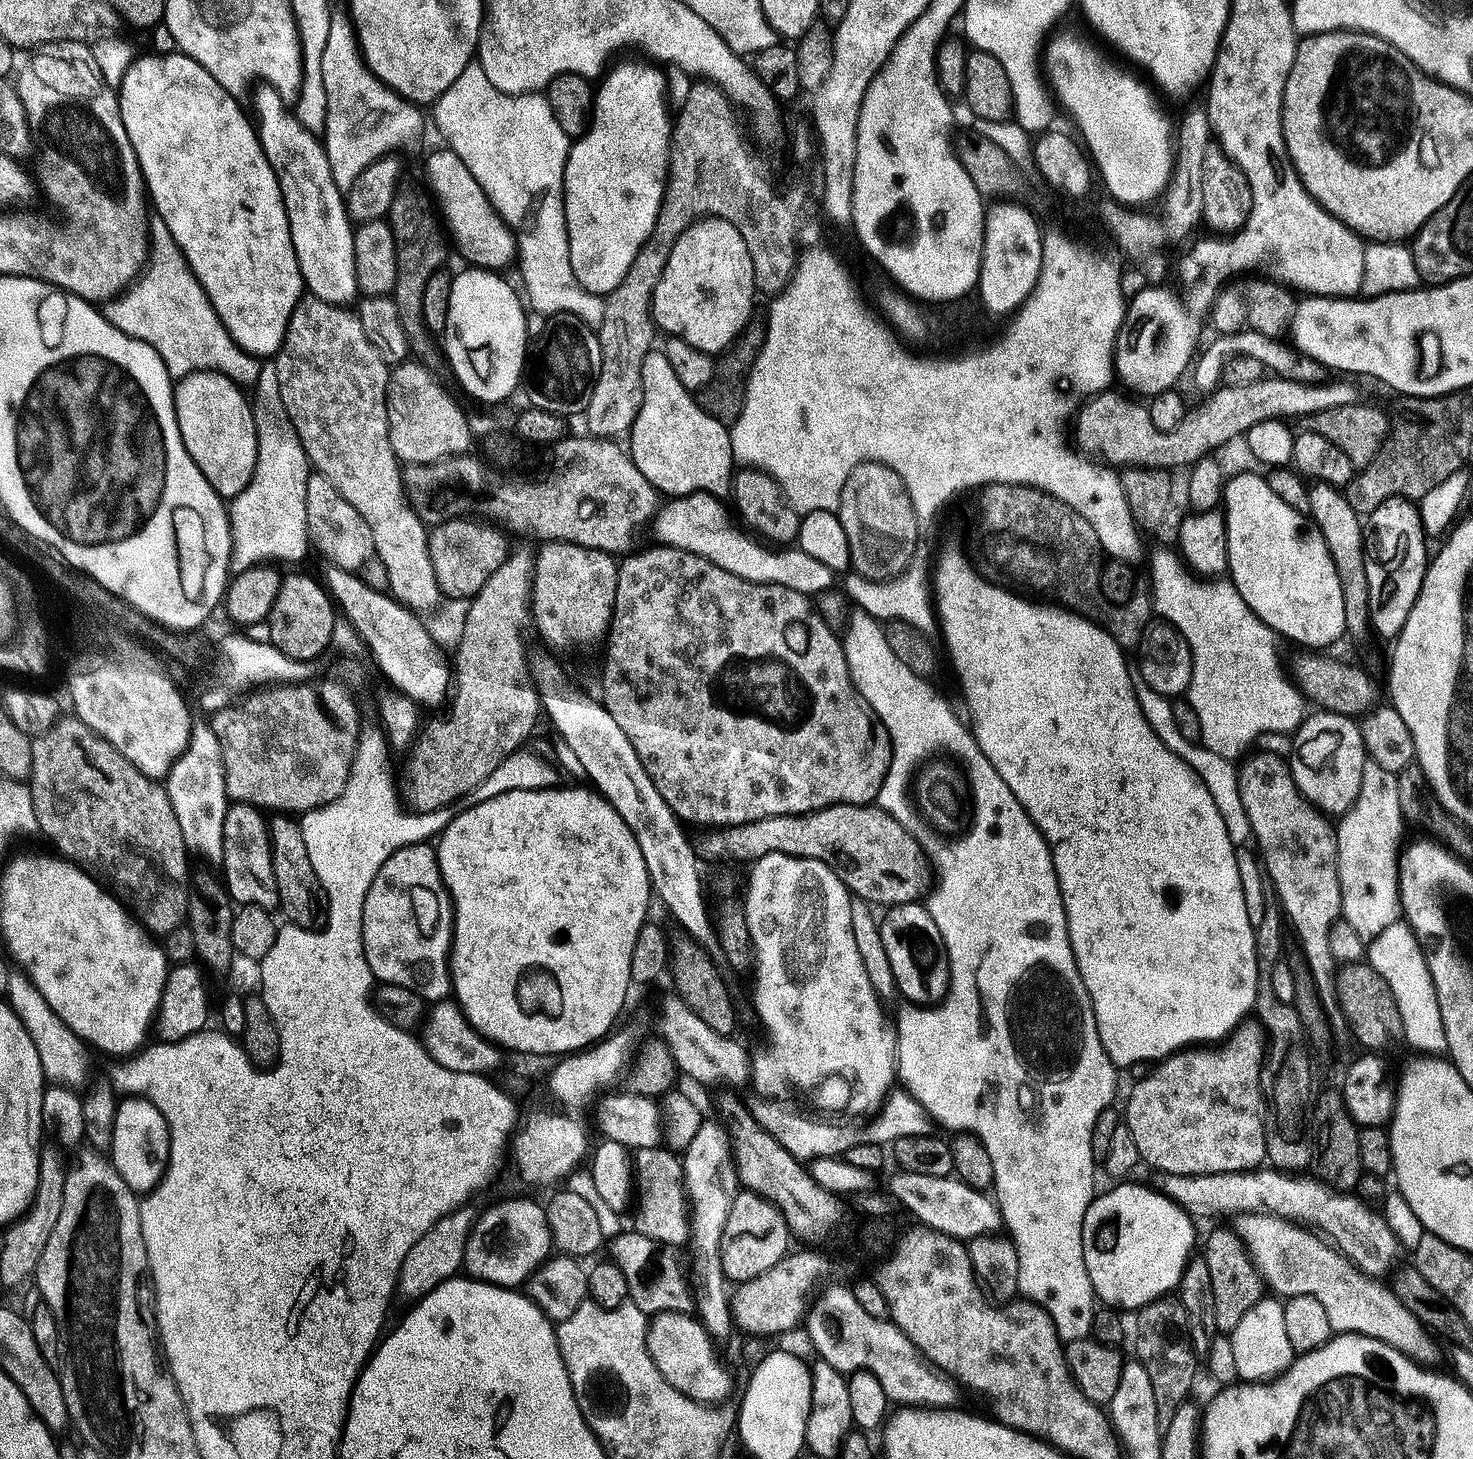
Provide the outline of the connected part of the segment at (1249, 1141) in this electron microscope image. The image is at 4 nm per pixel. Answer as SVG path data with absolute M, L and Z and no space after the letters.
M1245 1022L1228 1037L1223 1046L1215 1050L1185 1050L1157 1063L1151 1074L1135 1085L1136 1089L1128 1100L1128 1116L1126 1112L1126 1123L1140 1151L1141 1161L1157 1173L1179 1176L1257 1171L1268 1154L1263 1115L1265 1056L1264 1025Z

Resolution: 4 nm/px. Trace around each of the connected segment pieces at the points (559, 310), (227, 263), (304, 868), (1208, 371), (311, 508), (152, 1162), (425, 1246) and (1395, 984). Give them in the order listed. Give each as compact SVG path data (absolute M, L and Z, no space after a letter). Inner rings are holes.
M470 66L464 71L462 78L458 78L458 82L454 82L450 90L446 90L442 99L436 101L434 111L436 124L440 127L441 134L448 139L447 147L458 154L462 162L466 162L470 174L478 178L478 186L486 190L494 210L498 210L509 230L516 236L518 269L524 275L523 291L531 311L540 312L549 318L560 318L565 314L575 316L581 325L589 324L592 330L600 329L604 321L605 297L595 296L585 290L578 278L574 278L574 270L570 266L564 179L573 141L566 130L558 126L558 118L554 118L554 110L547 95L507 96L490 86L486 74L479 66Z
M144 56L135 61L132 69L126 74L124 85L118 89L122 122L126 122L126 134L130 134L130 142L134 146L136 156L140 160L140 168L144 171L144 182L147 195L150 197L151 207L164 219L167 235L174 238L174 242L184 252L192 273L200 279L200 284L206 290L218 318L226 326L226 330L234 338L234 342L244 351L257 358L275 358L280 354L280 347L284 345L286 330L290 326L290 318L294 310L306 295L304 279L298 266L298 258L294 250L294 242L290 234L290 218L286 214L286 206L282 198L282 190L278 186L278 178L266 158L260 145L260 137L253 121L240 109L235 95L226 91L216 79L206 71L201 64L191 60L189 56Z
M288 814L273 815L270 820L270 835L274 878L278 882L280 895L279 911L284 912L285 918L288 919L285 921L289 925L309 930L315 929L325 919L326 897L324 889L320 886L318 874L314 874L314 862L310 862L310 850L306 850L306 838L302 838L299 823Z
M1251 330L1236 332L1233 336L1215 337L1216 341L1199 355L1195 361L1194 371L1191 373L1196 388L1203 394L1211 394L1221 387L1223 372L1234 358L1262 358L1262 363L1269 373L1275 374L1281 380L1298 380L1302 384L1323 384L1326 380L1326 370L1318 361L1308 356L1302 356L1295 347L1286 348L1279 339L1258 334Z
M314 474L308 479L306 486L306 514L308 515L308 538L313 549L316 548L328 559L333 568L341 568L347 572L359 573L366 562L376 555L374 534L370 534L370 526L366 526L366 518L334 490L334 486L325 476Z
M124 1098L119 1101L114 1128L110 1132L112 1154L110 1161L118 1174L131 1190L137 1194L147 1194L160 1185L172 1149L172 1135L166 1118L146 1099Z
M472 1206L457 1208L456 1211L444 1216L421 1240L406 1258L400 1271L398 1292L401 1297L419 1298L430 1294L440 1284L453 1279L464 1268L464 1251L467 1250L472 1228L475 1227L478 1212Z
M1401 922L1390 926L1390 930L1382 930L1380 937L1367 945L1366 960L1375 972L1382 974L1386 986L1390 986L1402 1014L1406 1040L1420 1051L1417 1053L1439 1057L1445 1051L1447 1034L1428 957L1424 955L1424 947L1412 927L1407 922Z

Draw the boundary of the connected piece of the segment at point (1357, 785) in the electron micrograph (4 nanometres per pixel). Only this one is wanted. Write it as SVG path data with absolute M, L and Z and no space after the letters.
M1323 710L1309 715L1295 731L1290 757L1292 777L1298 790L1329 818L1343 818L1358 802L1362 790L1362 770L1369 760L1361 725L1351 716Z

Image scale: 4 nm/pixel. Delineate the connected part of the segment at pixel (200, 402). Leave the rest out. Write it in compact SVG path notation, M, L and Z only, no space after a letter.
M205 370L179 381L174 391L178 426L190 458L221 500L235 500L250 486L258 462L256 412L244 397L245 389L229 376Z

